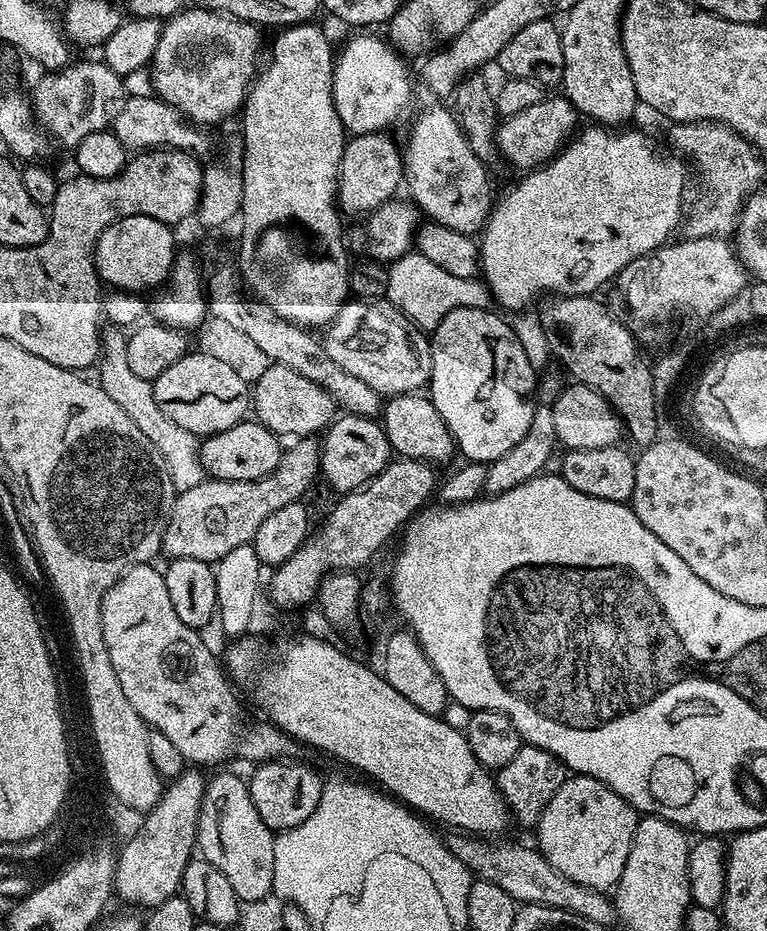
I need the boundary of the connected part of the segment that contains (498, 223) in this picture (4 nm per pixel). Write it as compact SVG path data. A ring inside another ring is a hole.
M588 127L592 128L577 131L548 163L525 171L521 175L524 177L501 200L499 197L495 201L478 247L483 283L501 309L528 308L537 303L536 296L545 294L599 293L599 288L607 280L615 281L634 258L669 243L672 231L681 227L686 212L684 183L689 172L685 161L671 151L663 152L644 132Z

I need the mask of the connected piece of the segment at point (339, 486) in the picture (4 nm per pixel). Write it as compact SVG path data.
M337 415L328 425L320 446L320 470L336 494L356 492L370 483L393 459L394 453L383 427L371 416Z

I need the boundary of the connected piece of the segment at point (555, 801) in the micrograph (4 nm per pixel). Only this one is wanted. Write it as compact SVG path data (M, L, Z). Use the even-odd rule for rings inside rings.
M572 774L550 798L542 818L534 825L535 843L558 874L566 874L570 882L607 893L622 878L637 821L636 809L614 794L610 786L589 776Z

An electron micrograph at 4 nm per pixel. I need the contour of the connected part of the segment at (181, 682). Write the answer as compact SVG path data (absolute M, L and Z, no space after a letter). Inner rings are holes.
M133 564L102 602L106 650L130 706L138 710L151 731L166 734L192 766L220 764L231 756L249 760L252 766L299 757L296 755L302 751L301 745L285 736L275 724L244 724L233 681L200 637L203 635L178 618L166 591L163 571L152 567L156 566Z

